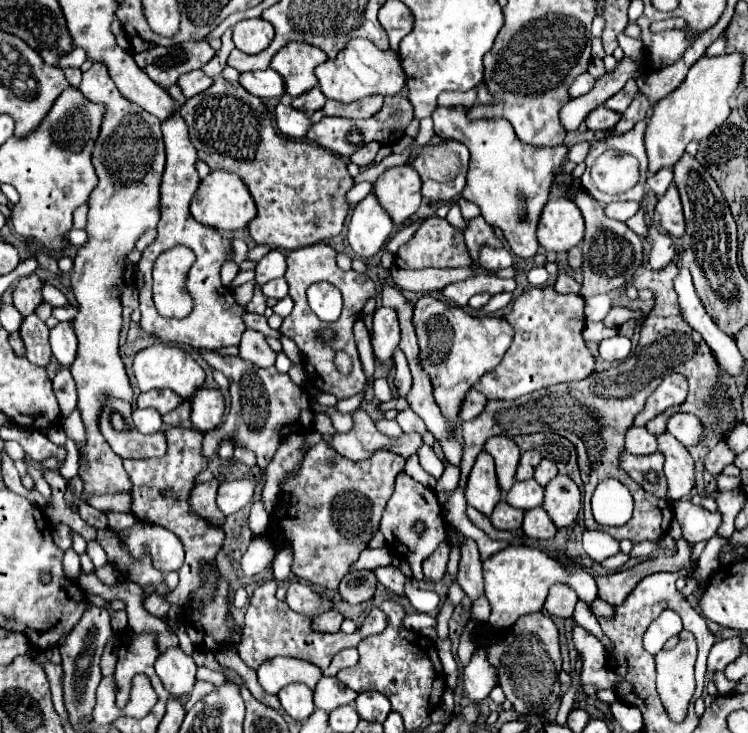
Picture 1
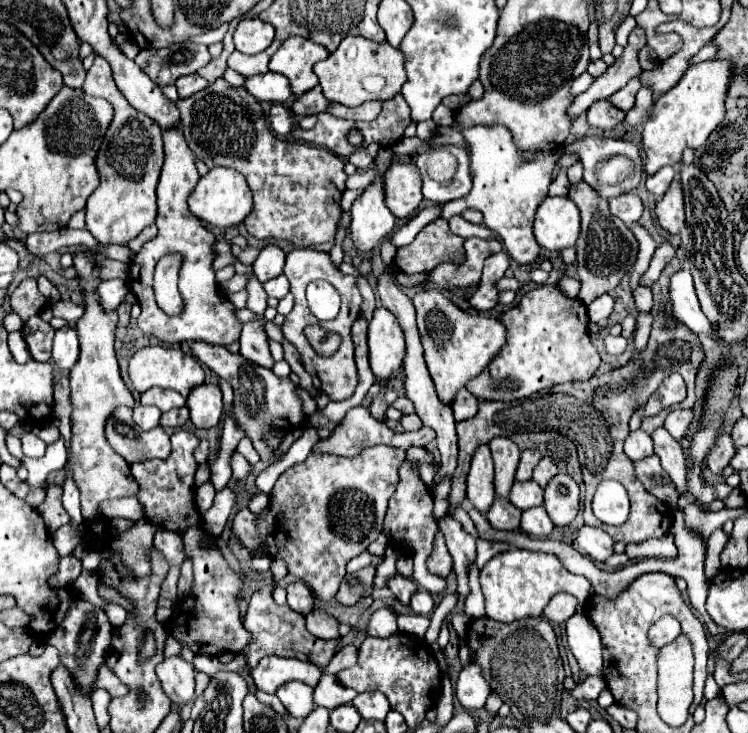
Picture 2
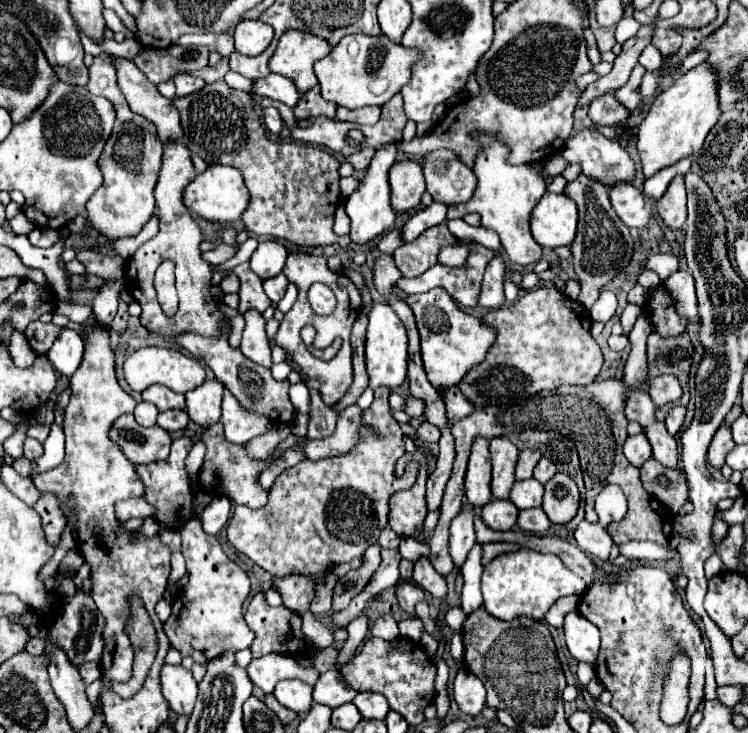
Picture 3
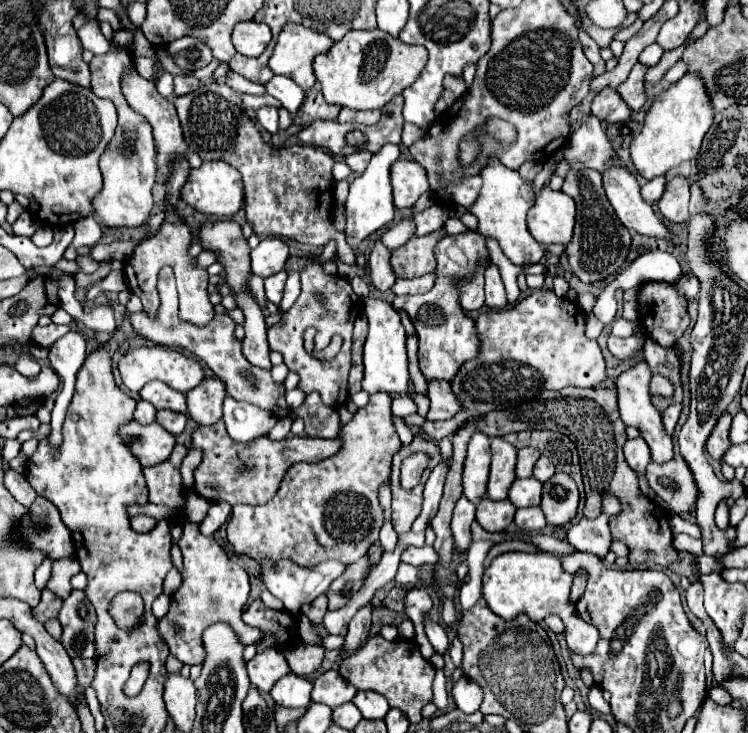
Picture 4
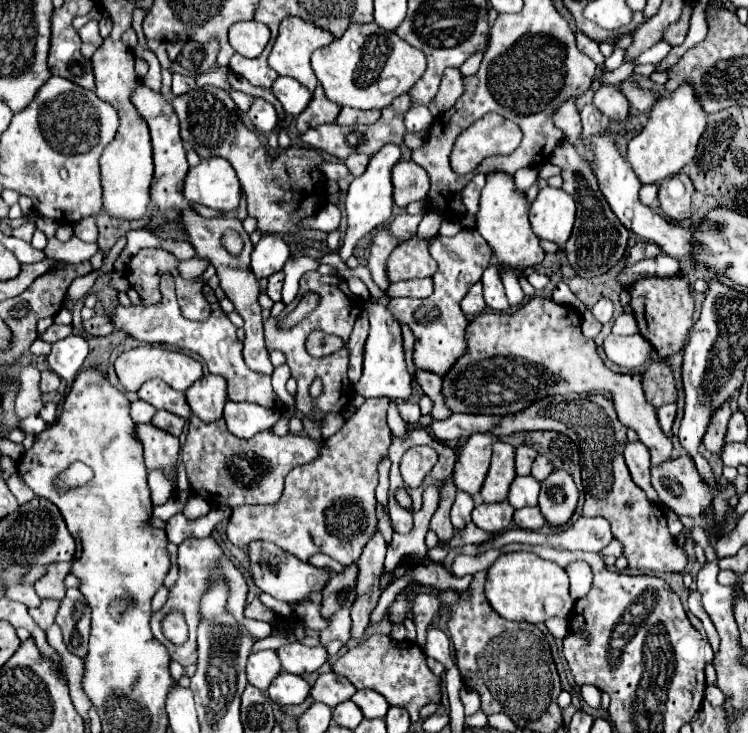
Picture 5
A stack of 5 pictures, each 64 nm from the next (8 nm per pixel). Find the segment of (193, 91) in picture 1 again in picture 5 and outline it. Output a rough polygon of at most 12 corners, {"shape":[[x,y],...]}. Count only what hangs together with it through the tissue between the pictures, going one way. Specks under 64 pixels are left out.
{"shape":[[174,74],[172,94],[180,96],[196,86],[194,76]]}

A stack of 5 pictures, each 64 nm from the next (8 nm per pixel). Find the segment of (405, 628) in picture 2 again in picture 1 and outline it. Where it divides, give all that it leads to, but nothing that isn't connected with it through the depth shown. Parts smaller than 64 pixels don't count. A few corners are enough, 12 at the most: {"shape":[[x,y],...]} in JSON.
{"shape":[[432,614],[408,616],[408,628],[422,630],[436,626],[436,616]]}

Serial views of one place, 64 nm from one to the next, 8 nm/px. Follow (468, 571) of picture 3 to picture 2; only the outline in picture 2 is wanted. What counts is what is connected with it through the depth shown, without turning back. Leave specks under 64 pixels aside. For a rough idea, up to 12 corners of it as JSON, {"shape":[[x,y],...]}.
{"shape":[[470,570],[472,592],[466,598],[466,616],[470,620],[482,618],[484,594],[480,570]]}

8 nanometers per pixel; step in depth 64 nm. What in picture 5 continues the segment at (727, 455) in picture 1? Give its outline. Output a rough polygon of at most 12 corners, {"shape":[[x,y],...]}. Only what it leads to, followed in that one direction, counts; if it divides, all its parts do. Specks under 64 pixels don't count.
{"shape":[[730,404],[716,410],[704,446],[712,454],[724,448],[724,434],[730,420]]}

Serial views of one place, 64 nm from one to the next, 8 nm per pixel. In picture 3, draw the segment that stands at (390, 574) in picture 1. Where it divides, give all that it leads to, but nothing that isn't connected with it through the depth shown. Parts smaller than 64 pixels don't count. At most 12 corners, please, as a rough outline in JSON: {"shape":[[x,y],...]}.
{"shape":[[412,582],[396,584],[396,598],[404,612],[424,600],[424,590]]}

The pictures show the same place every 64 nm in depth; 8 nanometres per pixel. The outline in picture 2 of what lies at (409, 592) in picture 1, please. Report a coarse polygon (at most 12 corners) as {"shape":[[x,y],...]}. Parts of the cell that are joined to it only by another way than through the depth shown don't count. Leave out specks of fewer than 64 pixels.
{"shape":[[418,590],[410,598],[416,614],[430,614],[434,596]]}

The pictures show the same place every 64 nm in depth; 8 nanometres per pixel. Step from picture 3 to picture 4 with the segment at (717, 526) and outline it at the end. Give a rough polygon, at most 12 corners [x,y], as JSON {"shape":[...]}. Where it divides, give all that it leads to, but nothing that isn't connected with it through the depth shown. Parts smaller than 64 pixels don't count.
{"shape":[[726,500],[716,508],[716,526],[728,528],[728,504]]}

